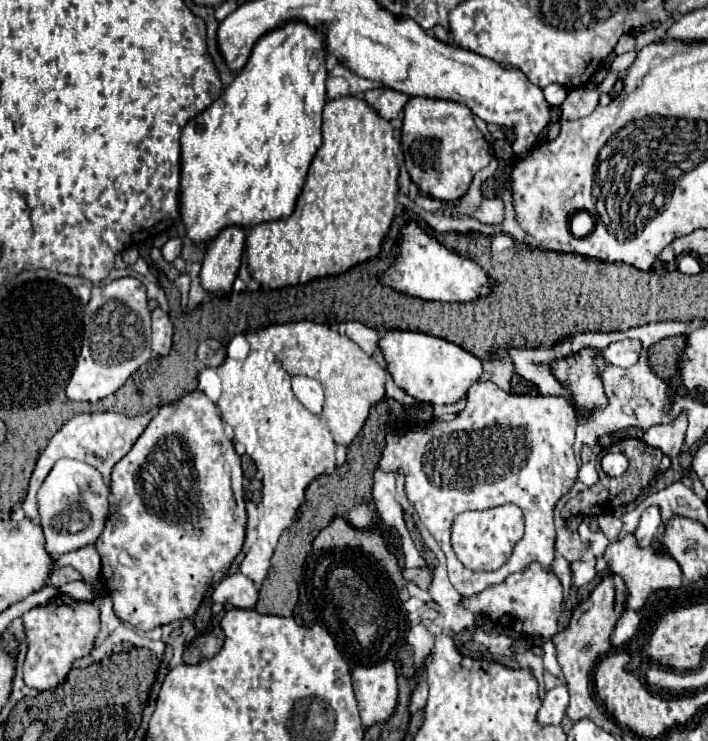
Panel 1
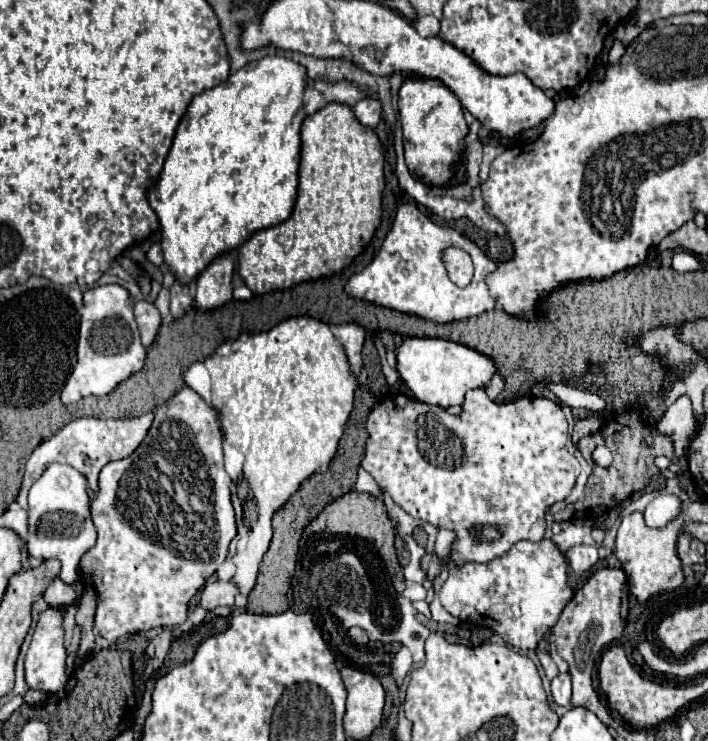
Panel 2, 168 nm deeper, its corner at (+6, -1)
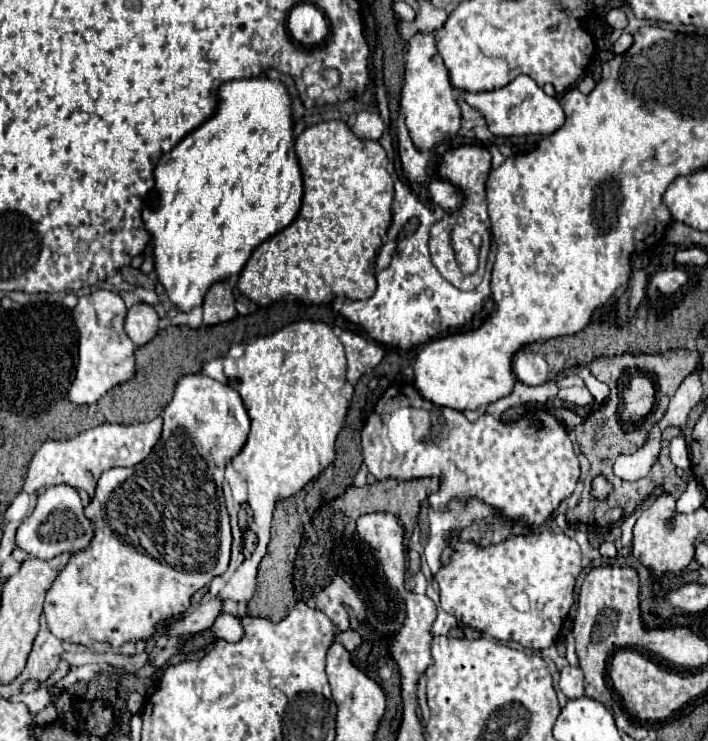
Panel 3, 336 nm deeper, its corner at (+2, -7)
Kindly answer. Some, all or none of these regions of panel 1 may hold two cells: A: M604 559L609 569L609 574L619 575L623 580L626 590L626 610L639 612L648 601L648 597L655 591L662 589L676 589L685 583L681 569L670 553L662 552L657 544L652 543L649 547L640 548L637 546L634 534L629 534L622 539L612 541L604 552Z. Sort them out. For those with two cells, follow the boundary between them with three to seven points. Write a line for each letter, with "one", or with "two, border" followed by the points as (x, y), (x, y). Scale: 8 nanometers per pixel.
A: one

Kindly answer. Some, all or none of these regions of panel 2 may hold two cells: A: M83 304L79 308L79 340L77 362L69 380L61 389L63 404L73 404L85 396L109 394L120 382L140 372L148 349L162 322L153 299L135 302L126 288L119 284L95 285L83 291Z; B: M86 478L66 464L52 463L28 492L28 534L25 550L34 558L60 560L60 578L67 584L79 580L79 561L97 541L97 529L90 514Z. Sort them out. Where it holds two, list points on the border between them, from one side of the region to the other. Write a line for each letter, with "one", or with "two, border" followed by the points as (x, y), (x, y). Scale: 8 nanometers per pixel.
A: two, border (134, 301), (132, 314), (139, 339), (145, 348)
B: one

